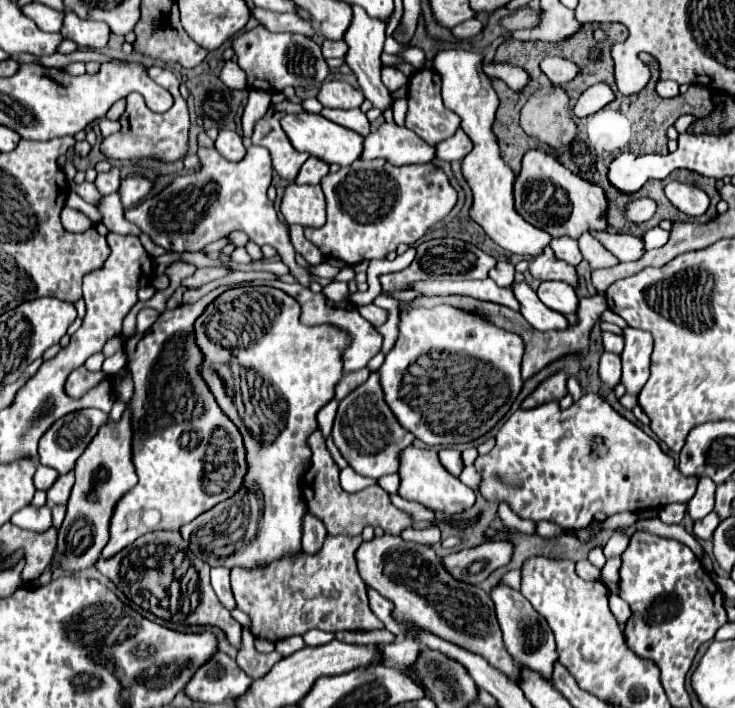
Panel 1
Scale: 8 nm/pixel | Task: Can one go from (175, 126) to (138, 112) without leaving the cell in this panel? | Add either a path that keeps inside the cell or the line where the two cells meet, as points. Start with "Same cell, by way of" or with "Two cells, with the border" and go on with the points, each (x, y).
Same cell, by way of (153, 133)

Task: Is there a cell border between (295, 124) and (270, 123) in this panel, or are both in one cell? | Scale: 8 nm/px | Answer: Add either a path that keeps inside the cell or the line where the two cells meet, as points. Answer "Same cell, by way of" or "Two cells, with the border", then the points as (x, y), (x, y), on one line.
Two cells, with the border (307, 113), (287, 114), (281, 120), (281, 124), (292, 145), (298, 151), (309, 153), (309, 156)

